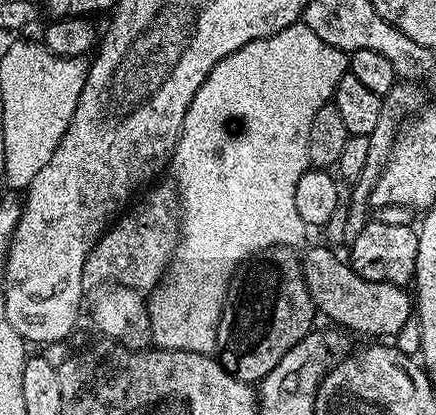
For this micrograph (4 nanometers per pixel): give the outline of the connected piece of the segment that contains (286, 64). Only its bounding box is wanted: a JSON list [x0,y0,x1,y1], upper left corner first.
[147,21,349,355]

